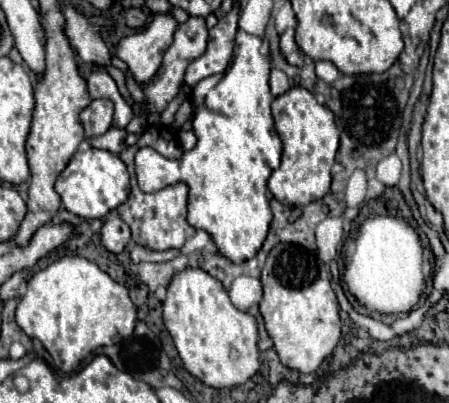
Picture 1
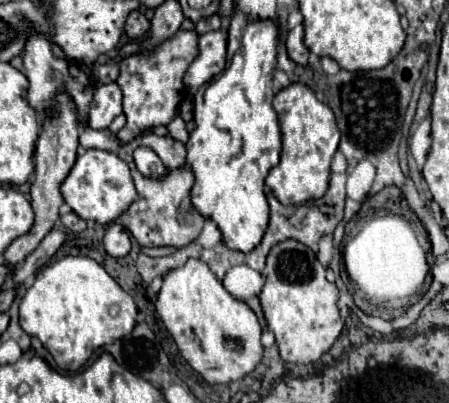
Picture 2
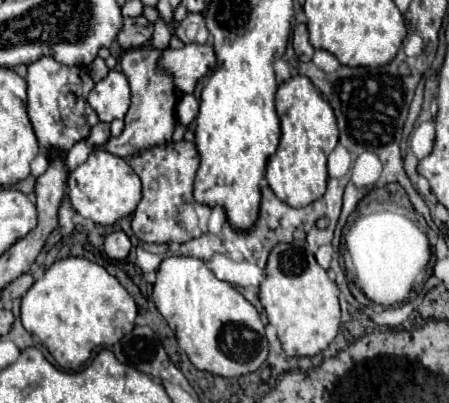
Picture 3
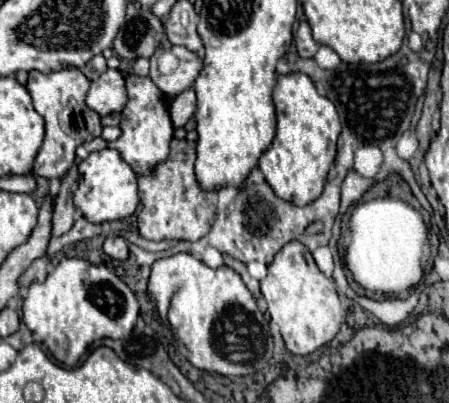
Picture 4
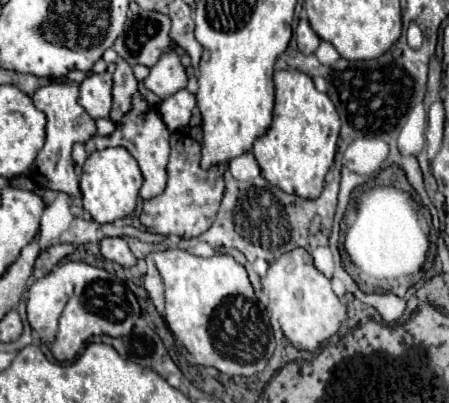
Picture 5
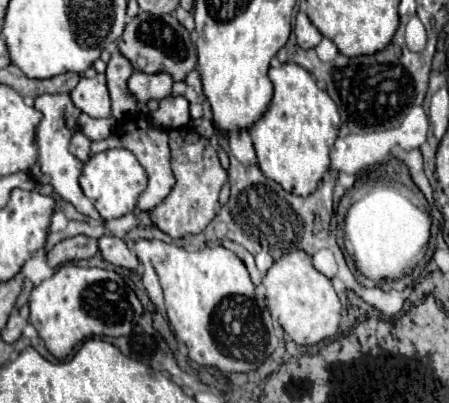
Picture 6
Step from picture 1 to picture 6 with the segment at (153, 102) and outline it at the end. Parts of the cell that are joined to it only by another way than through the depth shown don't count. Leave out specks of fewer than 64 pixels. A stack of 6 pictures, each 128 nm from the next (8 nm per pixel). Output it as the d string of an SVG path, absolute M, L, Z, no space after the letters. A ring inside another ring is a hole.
M136 114L134 118L120 122L120 126L116 128L114 134L108 136L108 140L100 140L100 142L92 142L92 152L104 152L110 148L126 148L130 150L138 162L142 164L142 168L148 174L148 186L146 190L140 194L138 198L138 208L148 212L150 208L158 206L172 190L174 186L174 176L170 170L170 148L168 148L168 132L164 132L164 128L156 128L152 124L152 120L148 120L146 114Z

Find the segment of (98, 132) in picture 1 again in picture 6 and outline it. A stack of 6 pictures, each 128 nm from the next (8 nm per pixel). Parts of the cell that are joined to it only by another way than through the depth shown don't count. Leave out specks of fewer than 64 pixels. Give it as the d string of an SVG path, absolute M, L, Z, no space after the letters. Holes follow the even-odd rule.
M96 74L92 78L82 78L78 86L70 92L72 102L92 118L110 116L110 96L106 88L106 74Z

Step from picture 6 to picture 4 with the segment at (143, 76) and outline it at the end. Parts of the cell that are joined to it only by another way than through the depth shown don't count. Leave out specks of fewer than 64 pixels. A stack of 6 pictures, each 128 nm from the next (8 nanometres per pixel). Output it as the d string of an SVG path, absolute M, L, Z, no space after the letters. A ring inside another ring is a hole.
M172 46L170 52L178 58L178 66L176 66L174 72L162 74L162 72L158 70L158 60L160 60L162 52L164 52L164 50L160 48L160 50L156 50L154 56L150 58L150 78L154 80L154 84L156 84L164 94L176 96L176 94L188 90L188 88L194 84L196 76L200 74L200 68L202 68L202 58L200 58L196 52L188 50L188 48Z

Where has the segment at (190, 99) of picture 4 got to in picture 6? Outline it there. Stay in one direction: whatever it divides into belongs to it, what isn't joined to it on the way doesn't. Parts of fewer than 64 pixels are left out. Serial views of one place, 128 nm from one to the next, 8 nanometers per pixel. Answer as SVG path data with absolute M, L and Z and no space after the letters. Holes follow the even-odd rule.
M168 96L160 100L160 108L150 116L158 128L164 128L164 130L186 128L190 124L188 100L184 96Z

